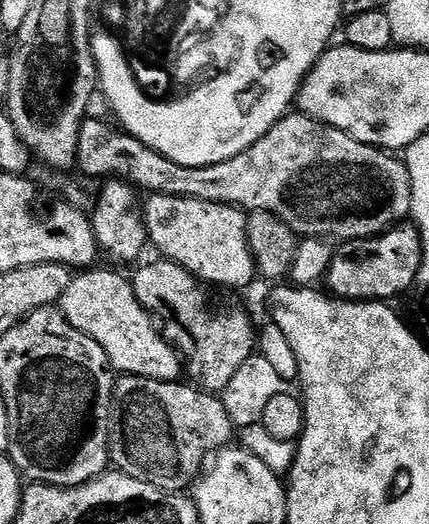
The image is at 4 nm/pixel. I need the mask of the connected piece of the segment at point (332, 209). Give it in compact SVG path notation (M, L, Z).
M300 111L282 117L270 133L247 151L235 155L235 159L207 167L183 167L149 149L142 141L136 141L116 124L93 120L86 119L83 123L77 152L77 165L87 176L128 181L138 190L146 189L149 195L190 197L220 205L236 205L242 211L273 213L301 239L320 238L333 243L366 241L402 224L413 211L411 175L400 156L390 155L374 145L359 143L351 135L319 123Z

